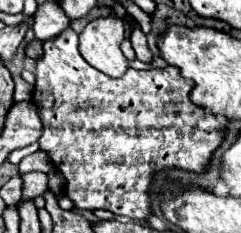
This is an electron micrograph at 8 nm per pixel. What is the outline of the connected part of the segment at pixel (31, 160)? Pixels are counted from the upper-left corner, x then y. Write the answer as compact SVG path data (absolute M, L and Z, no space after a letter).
M37 150L35 154L31 154L31 156L27 156L27 158L21 160L19 174L23 176L23 174L29 174L29 172L49 172L51 168L53 166L51 166L47 154L43 150Z

